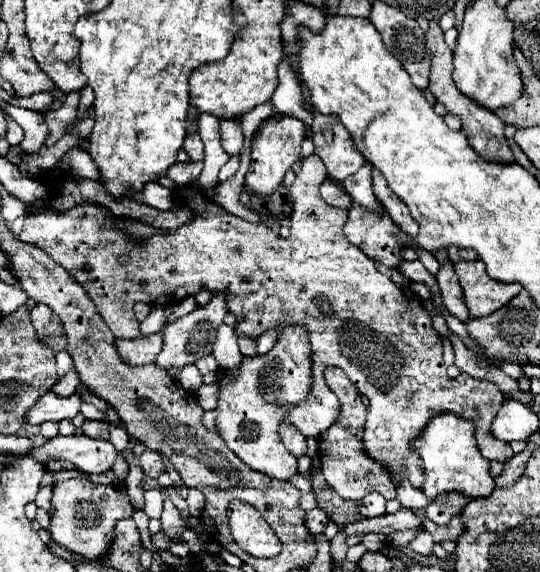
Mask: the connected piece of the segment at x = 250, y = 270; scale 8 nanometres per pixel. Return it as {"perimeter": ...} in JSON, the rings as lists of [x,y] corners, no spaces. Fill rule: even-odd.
{"perimeter":[[[316,155],[306,157],[298,165],[296,179],[290,185],[290,201],[294,210],[290,216],[292,233],[288,239],[278,237],[264,223],[246,223],[244,219],[226,213],[222,207],[212,203],[204,191],[190,191],[182,201],[190,211],[196,213],[196,219],[190,225],[170,231],[168,235],[154,235],[148,241],[144,239],[134,243],[126,233],[114,227],[112,213],[100,205],[82,203],[66,213],[54,213],[50,199],[28,207],[24,217],[26,223],[18,239],[22,243],[40,247],[88,291],[114,337],[134,339],[140,335],[138,321],[132,311],[134,303],[142,301],[148,305],[176,305],[184,297],[196,295],[200,291],[210,291],[214,295],[222,293],[230,313],[234,313],[238,321],[238,327],[250,337],[260,337],[268,329],[280,331],[286,325],[308,327],[312,345],[312,389],[310,395],[300,401],[300,405],[290,409],[286,419],[306,437],[318,439],[340,413],[336,395],[324,383],[324,369],[328,365],[344,367],[344,373],[348,373],[358,391],[370,399],[370,423],[380,425],[380,431],[366,431],[364,451],[368,455],[380,453],[378,463],[388,469],[394,483],[408,479],[414,489],[422,489],[424,469],[418,453],[412,449],[412,441],[418,439],[428,421],[438,413],[456,413],[458,417],[470,419],[476,429],[476,441],[482,457],[506,463],[514,451],[508,443],[490,437],[490,423],[504,403],[504,393],[494,383],[480,381],[470,375],[460,375],[456,379],[448,377],[446,365],[442,361],[442,339],[432,327],[432,315],[412,291],[400,289],[376,269],[372,259],[368,259],[356,245],[346,241],[342,227],[348,219],[348,211],[324,203],[320,197],[320,185],[324,179],[326,167]]]}

